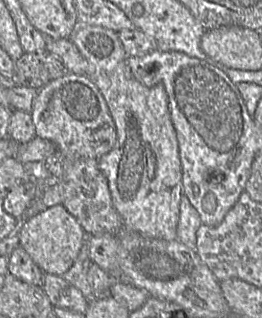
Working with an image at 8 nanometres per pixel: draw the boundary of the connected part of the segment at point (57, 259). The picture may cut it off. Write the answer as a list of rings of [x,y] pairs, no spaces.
[[[62,204],[49,207],[22,223],[19,220],[19,246],[45,274],[62,276],[67,272],[76,260],[86,237],[80,224]]]

